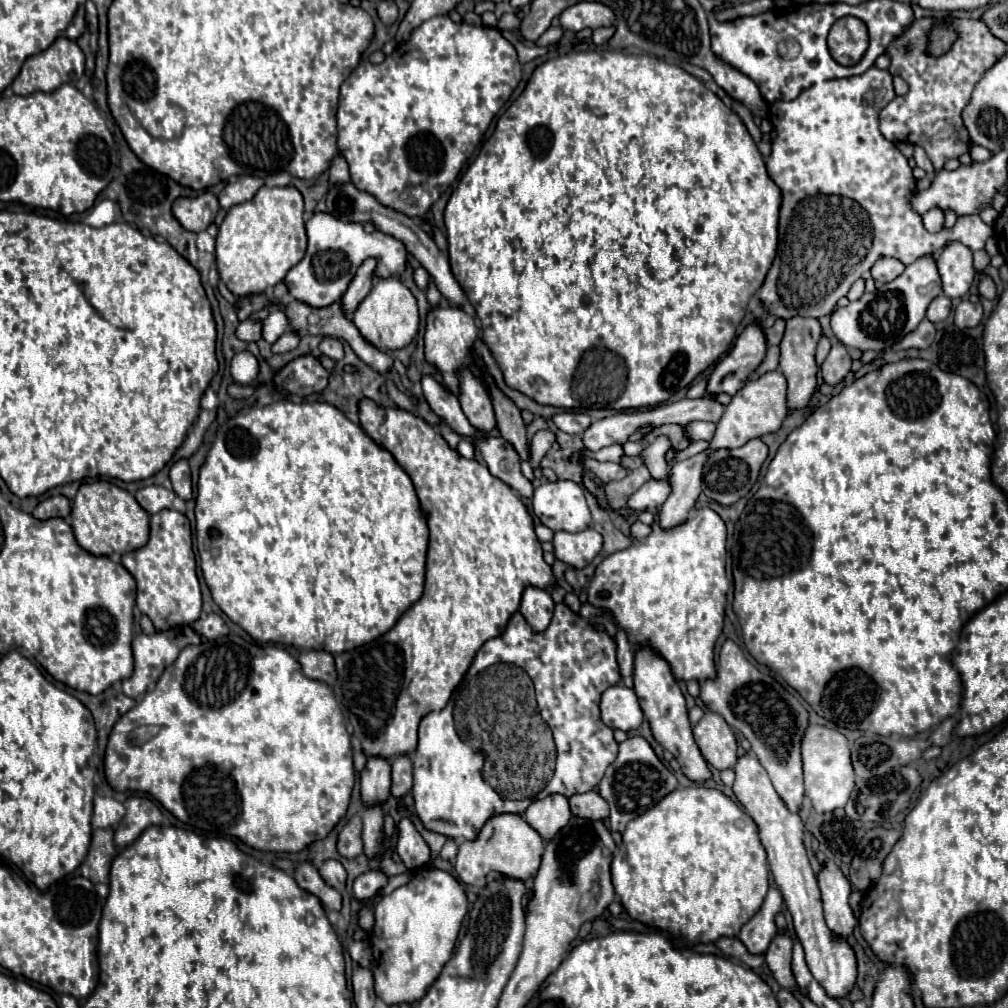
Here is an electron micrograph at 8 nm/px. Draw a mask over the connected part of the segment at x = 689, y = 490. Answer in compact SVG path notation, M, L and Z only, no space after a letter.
M710 448L702 450L700 454L692 456L690 460L684 460L680 464L674 464L670 470L670 482L672 482L672 494L660 508L660 526L672 528L676 524L682 524L688 514L692 512L702 484L702 468L710 456Z

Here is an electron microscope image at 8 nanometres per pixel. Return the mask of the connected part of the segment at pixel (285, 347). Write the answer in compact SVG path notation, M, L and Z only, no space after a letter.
M288 330L288 332L284 332L284 334L272 344L272 350L274 350L276 354L294 350L294 348L298 346L298 340L300 340L300 334L298 334L296 330Z

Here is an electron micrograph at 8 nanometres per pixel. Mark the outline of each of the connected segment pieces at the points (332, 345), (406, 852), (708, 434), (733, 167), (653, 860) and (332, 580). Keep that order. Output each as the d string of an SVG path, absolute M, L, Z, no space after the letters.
M324 336L322 342L320 342L320 352L330 356L332 360L340 360L344 356L344 348L342 348L342 342L338 338L332 338L332 336Z
M402 818L396 824L396 836L398 836L396 854L406 864L406 868L414 870L414 868L420 868L420 866L428 864L430 848L408 818Z
M690 422L682 426L684 430L684 438L688 438L688 442L698 442L698 440L712 440L712 434L716 430L716 424L712 422Z
M588 50L552 58L534 70L524 92L498 118L494 134L484 142L478 158L460 178L458 188L446 204L444 220L450 222L446 226L448 236L454 234L448 248L452 274L480 318L482 340L498 362L506 384L538 404L576 410L626 410L666 402L726 354L738 328L734 324L734 306L748 306L750 296L762 286L776 256L780 202L780 188L770 180L746 126L700 80L680 66L654 56Z
M692 784L688 788L676 788L672 794L664 796L656 806L652 806L652 810L646 810L640 818L634 818L632 822L628 822L626 830L624 830L624 842L618 848L618 852L612 858L612 884L616 894L620 896L622 906L628 910L628 914L648 926L660 928L670 932L674 938L680 938L678 944L696 944L696 942L716 942L720 936L738 936L740 928L752 918L752 914L756 914L756 910L760 910L764 896L768 892L768 862L766 862L766 850L760 844L760 836L758 836L758 826L756 822L738 808L736 802L732 802L726 794L722 794L716 788L704 788L698 784Z
M278 400L268 406L254 406L246 414L226 420L212 442L200 468L196 496L196 548L200 552L202 576L222 612L242 626L254 640L296 646L304 650L326 650L340 654L354 646L372 642L388 632L396 620L422 596L424 564L428 550L428 526L420 510L410 476L392 458L388 450L372 442L360 424L350 422L336 406L328 402L292 402Z

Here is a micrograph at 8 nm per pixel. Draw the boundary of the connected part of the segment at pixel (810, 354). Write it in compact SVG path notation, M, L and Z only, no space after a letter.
M790 318L786 322L786 332L784 332L784 338L782 338L782 344L780 344L780 370L782 374L786 376L788 380L788 396L786 396L786 402L788 402L788 410L802 410L808 406L814 390L816 390L816 372L818 372L818 366L814 362L814 352L816 352L816 344L822 336L822 328L820 328L820 322L816 318Z

